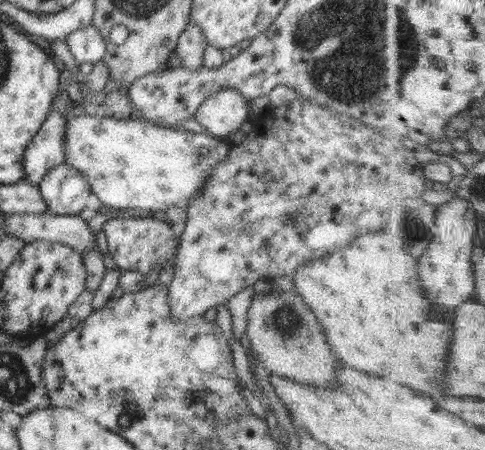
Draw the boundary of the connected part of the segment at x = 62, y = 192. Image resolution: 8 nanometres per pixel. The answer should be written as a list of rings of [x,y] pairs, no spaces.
[[[65,162],[47,172],[38,186],[54,215],[79,216],[92,194],[85,175]]]

